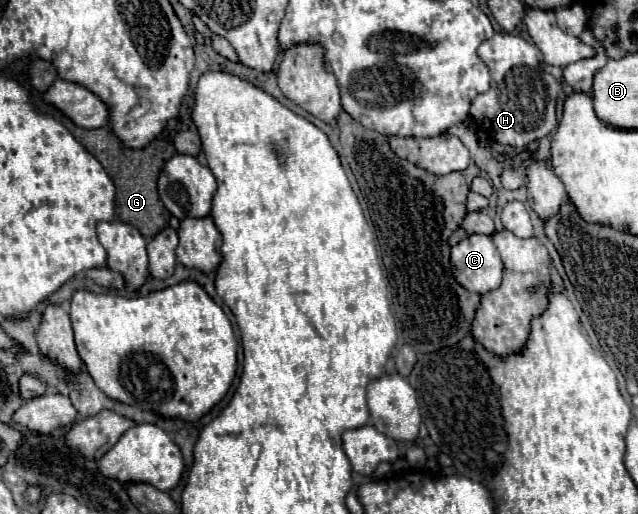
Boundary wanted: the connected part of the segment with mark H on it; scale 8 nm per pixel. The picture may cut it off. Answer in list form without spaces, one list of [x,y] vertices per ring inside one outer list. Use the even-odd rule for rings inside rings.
[[[496,32],[490,40],[480,44],[478,56],[492,74],[490,90],[480,94],[470,108],[470,116],[478,128],[486,132],[492,142],[512,148],[524,148],[534,140],[546,138],[558,126],[556,98],[560,96],[562,84],[542,70],[538,48],[522,36]]]

